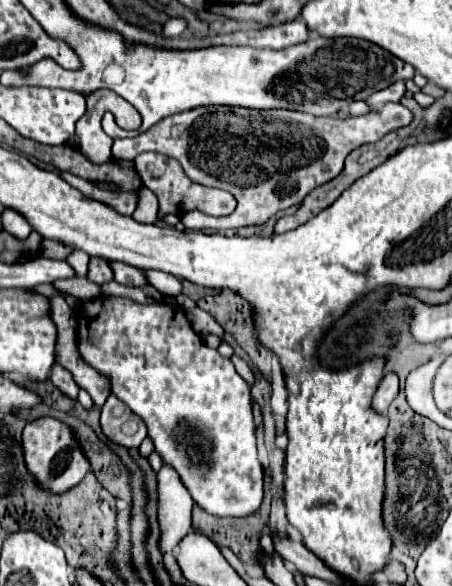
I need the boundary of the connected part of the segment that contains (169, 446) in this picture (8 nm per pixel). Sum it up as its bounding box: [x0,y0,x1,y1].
[77,297,263,517]

